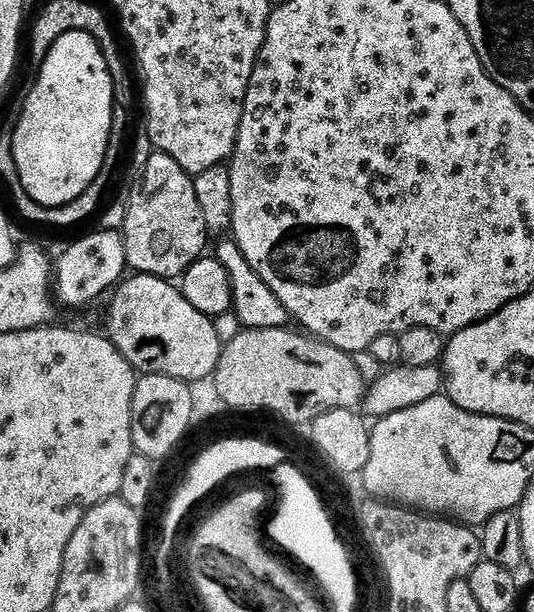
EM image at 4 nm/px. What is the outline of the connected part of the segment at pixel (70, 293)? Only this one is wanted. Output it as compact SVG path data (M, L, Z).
M96 229L96 234L87 234L84 238L79 238L63 255L60 256L59 262L53 266L53 290L57 295L58 301L67 306L87 306L90 302L95 302L103 293L114 291L120 282L124 281L125 273L128 269L125 260L125 244L123 243L122 233L118 230Z

